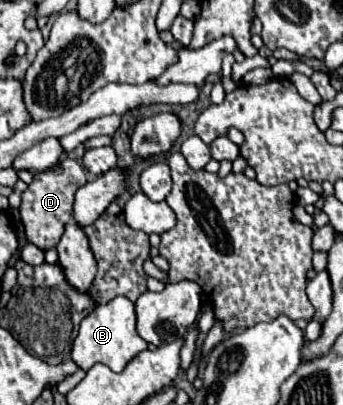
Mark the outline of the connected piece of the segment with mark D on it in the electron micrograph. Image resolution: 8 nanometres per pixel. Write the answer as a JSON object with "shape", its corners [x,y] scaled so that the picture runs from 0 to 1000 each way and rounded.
{"shape":[[[187,390],[157,415],[99,430],[99,449],[82,459],[76,474],[64,474],[64,509],[58,509],[76,588],[93,602],[105,602],[122,617],[140,617],[169,602],[187,573],[187,553],[204,548],[216,533],[216,479],[245,454],[251,454],[251,420],[239,415],[233,400],[210,390]]]}

